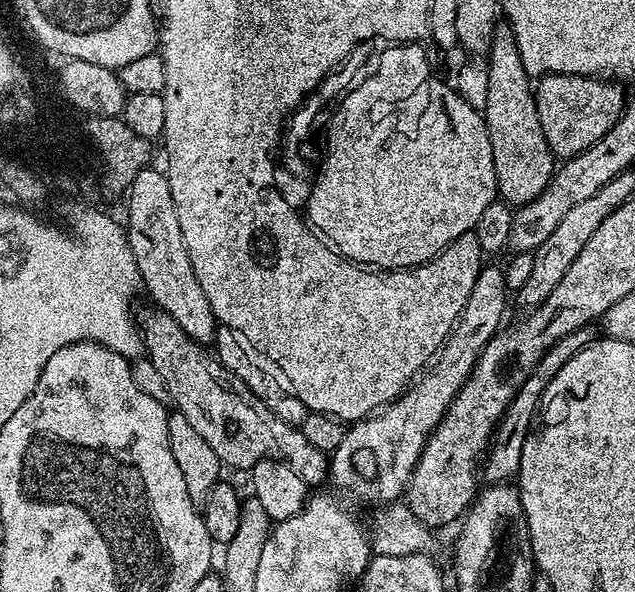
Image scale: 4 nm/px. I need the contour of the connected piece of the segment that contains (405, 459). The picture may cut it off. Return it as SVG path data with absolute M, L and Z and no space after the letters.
M485 266L480 269L478 282L474 282L474 290L470 292L470 298L466 298L462 314L452 327L452 332L444 339L438 358L429 363L423 375L398 399L385 404L365 420L355 421L345 431L337 448L330 453L331 483L356 496L380 500L376 502L396 502L405 495L428 436L440 425L444 411L451 406L458 390L468 380L486 342L501 331L505 323L504 311L508 308L508 295L510 289L503 267Z

